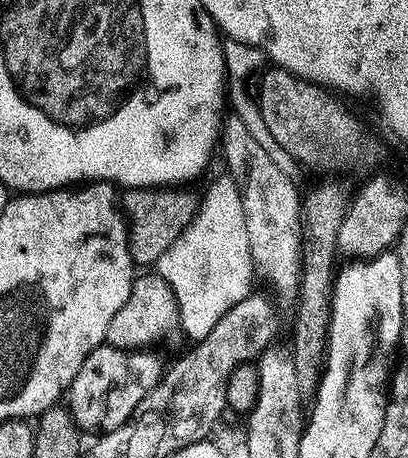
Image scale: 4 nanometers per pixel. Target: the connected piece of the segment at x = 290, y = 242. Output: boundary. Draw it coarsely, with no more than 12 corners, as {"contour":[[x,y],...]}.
{"contour":[[241,116],[223,151],[249,167],[243,209],[253,270],[301,285],[303,195]]}

